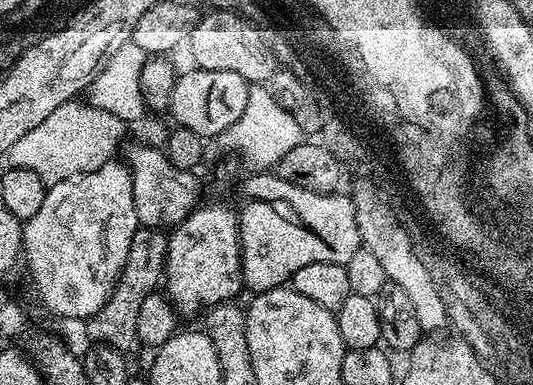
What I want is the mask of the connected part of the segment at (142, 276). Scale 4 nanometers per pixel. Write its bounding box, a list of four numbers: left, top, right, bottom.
[84,227,167,353]

